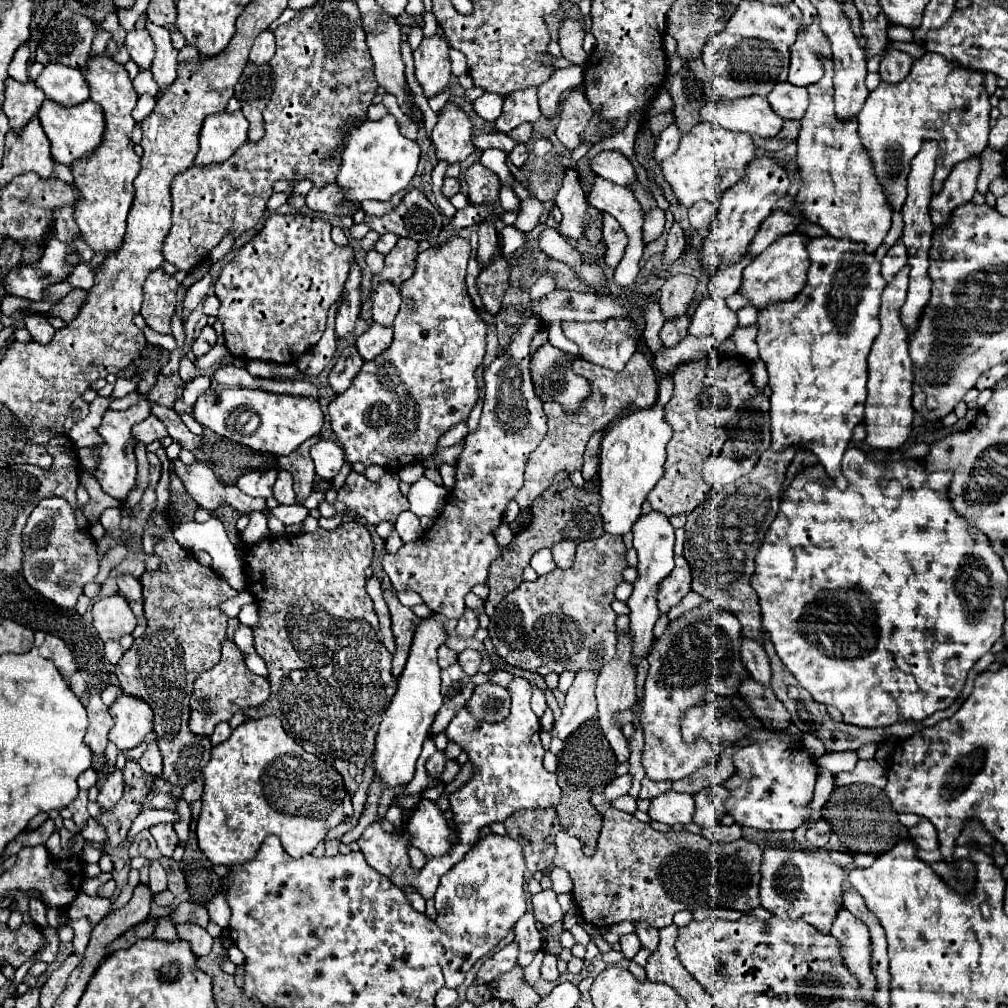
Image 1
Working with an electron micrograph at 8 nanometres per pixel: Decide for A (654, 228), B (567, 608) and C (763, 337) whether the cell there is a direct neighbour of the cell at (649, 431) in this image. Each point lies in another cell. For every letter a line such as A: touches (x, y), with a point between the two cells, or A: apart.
A: apart
B: touches (613, 534)
C: apart

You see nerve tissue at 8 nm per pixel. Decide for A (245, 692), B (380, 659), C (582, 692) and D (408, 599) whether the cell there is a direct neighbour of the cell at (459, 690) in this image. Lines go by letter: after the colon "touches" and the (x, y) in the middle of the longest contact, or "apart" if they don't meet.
A: apart
B: apart
C: apart
D: apart

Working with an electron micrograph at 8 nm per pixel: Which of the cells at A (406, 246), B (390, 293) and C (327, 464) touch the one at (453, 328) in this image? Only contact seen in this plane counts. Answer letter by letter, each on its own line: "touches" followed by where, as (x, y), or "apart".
A: touches (412, 273)
B: touches (399, 306)
C: touches (342, 450)

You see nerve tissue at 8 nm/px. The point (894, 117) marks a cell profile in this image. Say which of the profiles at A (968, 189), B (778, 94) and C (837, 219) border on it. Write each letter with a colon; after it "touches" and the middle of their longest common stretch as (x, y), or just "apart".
A: touches (953, 168)
B: apart
C: touches (873, 164)

